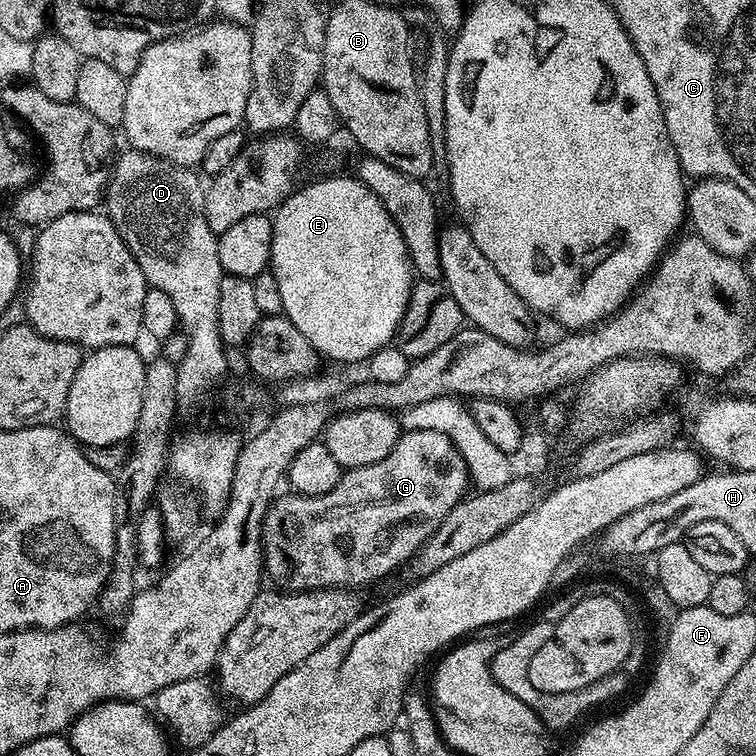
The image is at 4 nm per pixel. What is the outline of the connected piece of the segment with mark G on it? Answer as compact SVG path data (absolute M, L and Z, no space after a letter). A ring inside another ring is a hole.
M438 430L401 431L394 450L390 450L390 454L386 454L386 458L382 458L382 462L371 464L370 466L358 466L357 468L347 469L341 475L338 486L334 486L334 490L330 490L330 494L322 494L321 496L302 496L299 494L287 494L288 496L284 496L285 494L277 495L268 508L268 513L264 519L263 571L266 573L267 579L269 576L276 583L273 585L283 593L311 592L313 590L363 589L363 584L372 584L375 580L380 580L383 576L390 575L395 568L396 571L403 569L411 556L434 534L434 530L438 530L438 526L442 526L446 514L450 514L450 510L454 510L456 503L464 499L469 488L470 477L466 462L462 458L462 454L458 454L454 442L450 442L450 438L446 438L446 434L438 434Z

